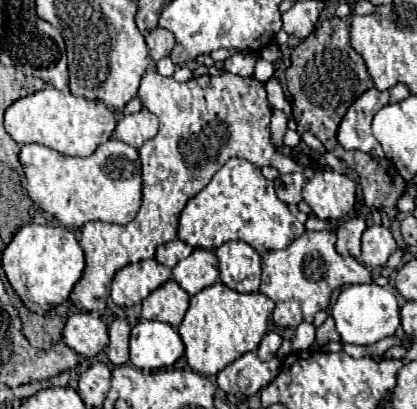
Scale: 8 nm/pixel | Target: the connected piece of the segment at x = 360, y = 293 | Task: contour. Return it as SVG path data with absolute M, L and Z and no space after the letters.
M376 283L350 285L350 287L344 287L342 293L338 295L336 305L332 307L332 317L336 321L336 329L340 333L342 343L372 345L384 337L394 335L394 331L400 325L400 307L396 297L388 289Z

